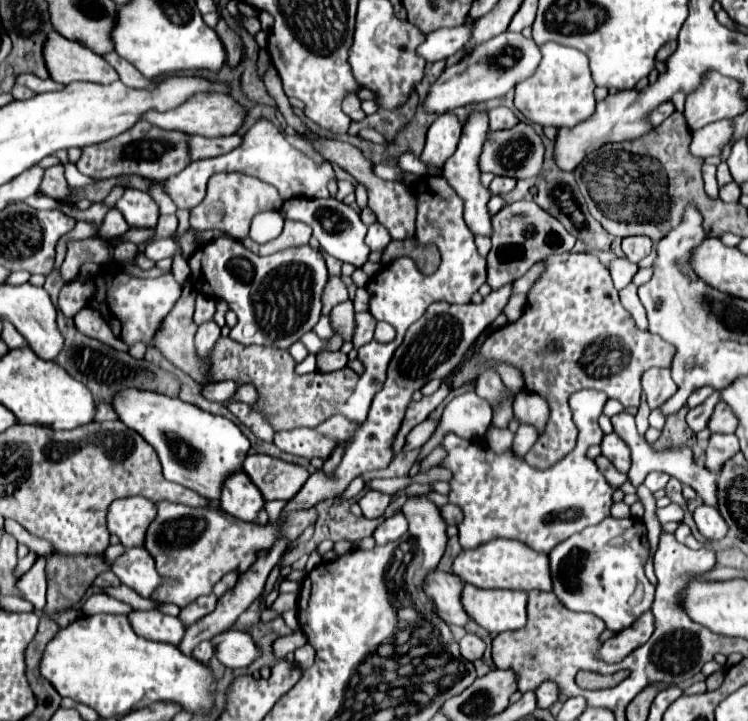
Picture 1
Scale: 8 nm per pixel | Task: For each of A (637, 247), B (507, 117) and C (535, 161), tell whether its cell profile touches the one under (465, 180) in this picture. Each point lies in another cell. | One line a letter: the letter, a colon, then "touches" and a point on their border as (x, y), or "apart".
A: apart
B: touches (487, 120)
C: touches (481, 151)

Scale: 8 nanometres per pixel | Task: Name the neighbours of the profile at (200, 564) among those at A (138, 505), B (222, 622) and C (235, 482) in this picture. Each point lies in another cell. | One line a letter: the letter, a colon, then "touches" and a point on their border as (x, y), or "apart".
A: touches (149, 523)
B: touches (251, 565)
C: touches (236, 517)

